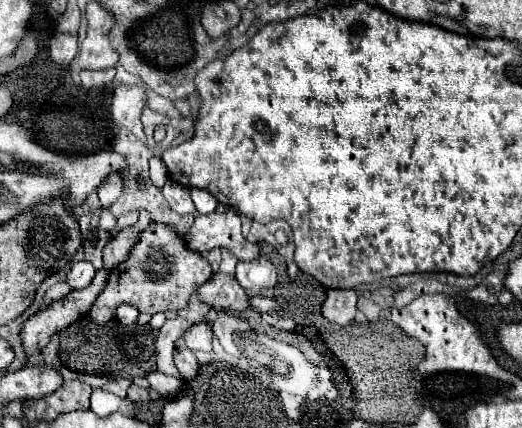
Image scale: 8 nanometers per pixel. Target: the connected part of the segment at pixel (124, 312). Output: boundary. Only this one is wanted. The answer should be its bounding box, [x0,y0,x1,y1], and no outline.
[118,303,138,327]

